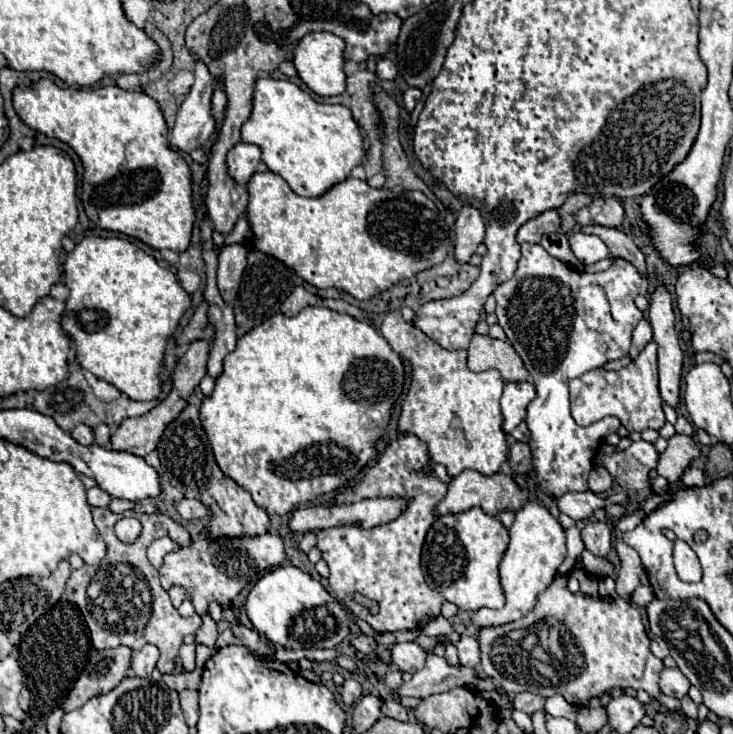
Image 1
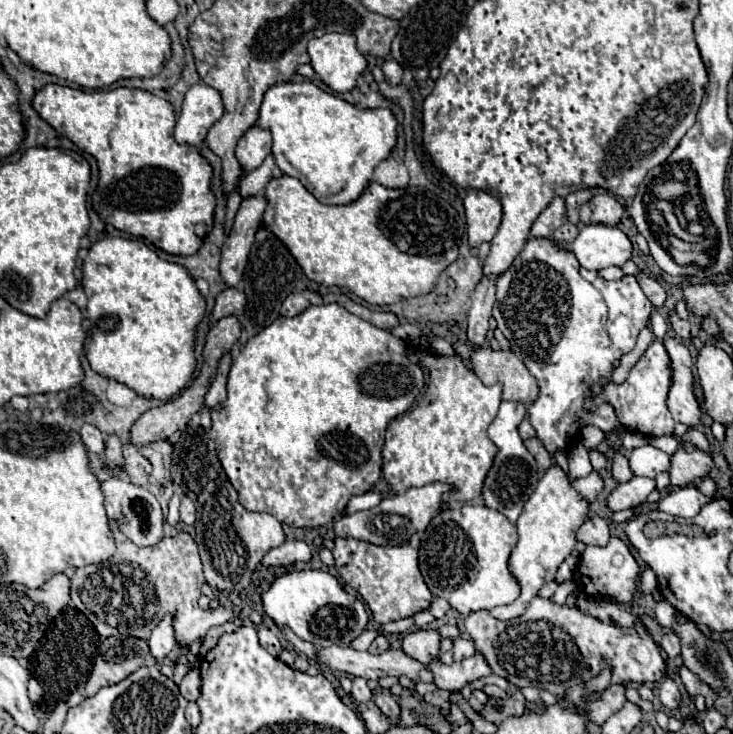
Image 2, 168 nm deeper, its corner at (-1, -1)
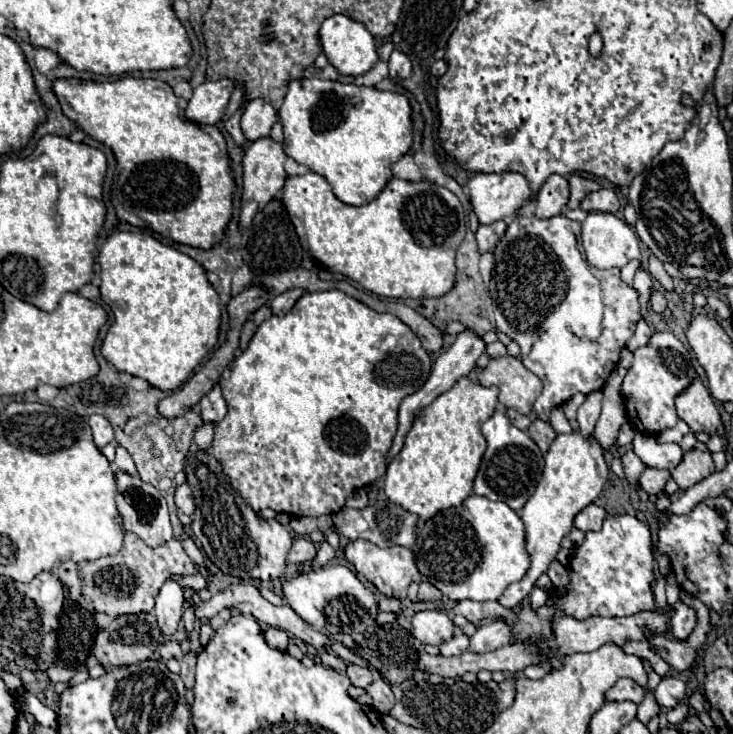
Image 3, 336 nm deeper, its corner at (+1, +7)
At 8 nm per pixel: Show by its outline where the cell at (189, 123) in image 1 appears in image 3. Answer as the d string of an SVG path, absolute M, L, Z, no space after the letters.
M230 79L204 81L194 89L192 99L186 105L184 117L198 125L214 125L226 111L234 83Z

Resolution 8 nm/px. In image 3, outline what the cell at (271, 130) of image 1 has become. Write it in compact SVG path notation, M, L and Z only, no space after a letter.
M298 79L288 83L284 103L278 109L278 119L284 127L284 151L296 163L308 167L312 173L326 177L334 195L346 205L370 203L392 177L390 165L398 161L412 143L410 103L404 95L358 87L354 83L326 81L326 79Z

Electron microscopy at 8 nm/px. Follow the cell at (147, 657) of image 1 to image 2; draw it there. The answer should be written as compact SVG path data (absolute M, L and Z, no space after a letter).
M166 615L152 631L150 639L148 639L148 645L150 645L150 653L156 657L156 659L164 659L168 657L176 647L178 647L178 641L174 637L174 627L172 627L172 615Z

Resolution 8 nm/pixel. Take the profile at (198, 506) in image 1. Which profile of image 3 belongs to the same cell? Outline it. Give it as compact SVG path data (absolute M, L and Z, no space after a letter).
M188 483L176 487L176 507L186 515L194 513L194 497L192 497L192 491L190 491Z

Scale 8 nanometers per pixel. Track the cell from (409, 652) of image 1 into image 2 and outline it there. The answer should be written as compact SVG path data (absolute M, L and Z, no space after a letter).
M420 629L412 631L402 641L404 653L410 653L410 657L422 661L428 665L432 659L438 657L440 651L440 633L436 629Z

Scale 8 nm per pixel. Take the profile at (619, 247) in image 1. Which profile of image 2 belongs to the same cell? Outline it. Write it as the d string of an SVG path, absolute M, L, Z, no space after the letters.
M644 273L638 275L638 281L640 281L640 287L642 287L642 291L646 293L646 297L652 301L652 305L654 305L656 309L660 309L660 307L664 305L664 301L666 301L666 293L664 293L664 289L660 287L660 283L658 283L656 279L650 279L650 277L644 275Z

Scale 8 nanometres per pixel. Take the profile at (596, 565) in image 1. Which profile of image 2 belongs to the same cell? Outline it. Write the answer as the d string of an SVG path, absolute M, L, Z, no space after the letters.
M610 537L606 547L594 547L588 545L580 557L580 565L576 571L578 577L574 577L580 591L584 591L590 597L610 597L614 603L630 607L638 593L638 577L640 567L636 559L630 553L630 547L620 537Z

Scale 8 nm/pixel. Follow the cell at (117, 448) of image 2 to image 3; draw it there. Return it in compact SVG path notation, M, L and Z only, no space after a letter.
M120 445L116 447L116 459L114 459L114 463L116 463L118 469L122 469L122 471L126 471L130 475L136 473L136 467L134 467L134 461L132 461L130 453L124 447L120 447Z

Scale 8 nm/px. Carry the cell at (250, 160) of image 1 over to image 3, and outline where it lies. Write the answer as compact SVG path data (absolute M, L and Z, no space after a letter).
M262 99L250 101L240 119L242 133L250 143L258 141L260 137L268 137L274 123L276 123L276 109Z

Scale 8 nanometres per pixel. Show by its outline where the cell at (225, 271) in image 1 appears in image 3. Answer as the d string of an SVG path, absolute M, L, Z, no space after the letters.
M270 137L258 139L246 149L244 159L242 159L244 173L242 173L242 209L240 209L240 219L238 219L240 229L252 225L252 219L256 217L256 213L264 209L264 205L272 201L278 195L278 191L284 187L284 179L286 179L284 161L286 161L286 153L282 145L274 143Z

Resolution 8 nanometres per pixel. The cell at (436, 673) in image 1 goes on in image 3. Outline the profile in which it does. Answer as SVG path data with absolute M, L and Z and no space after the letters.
M488 621L486 625L480 625L476 633L470 637L468 651L472 653L488 653L492 649L500 649L508 645L510 641L510 629L502 621Z

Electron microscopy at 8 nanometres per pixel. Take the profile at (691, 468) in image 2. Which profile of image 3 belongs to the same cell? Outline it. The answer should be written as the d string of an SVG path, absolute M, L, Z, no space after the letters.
M692 449L692 451L686 451L680 465L672 469L672 479L678 483L680 489L688 489L696 485L698 481L702 481L704 477L712 475L714 471L716 467L714 467L710 451Z

